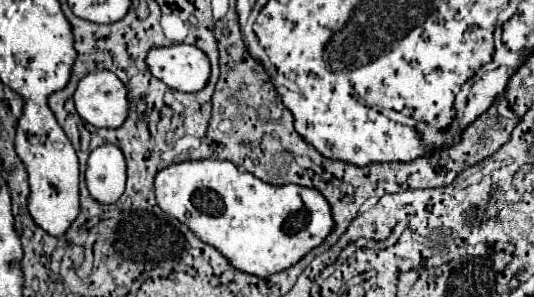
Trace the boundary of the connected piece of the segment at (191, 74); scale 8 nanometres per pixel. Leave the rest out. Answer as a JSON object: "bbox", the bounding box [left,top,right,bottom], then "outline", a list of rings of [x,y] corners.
{"bbox":[146,43,210,93],"outline":[[[186,43],[150,49],[146,65],[156,79],[182,93],[200,91],[210,77],[208,57],[198,47]]]}

